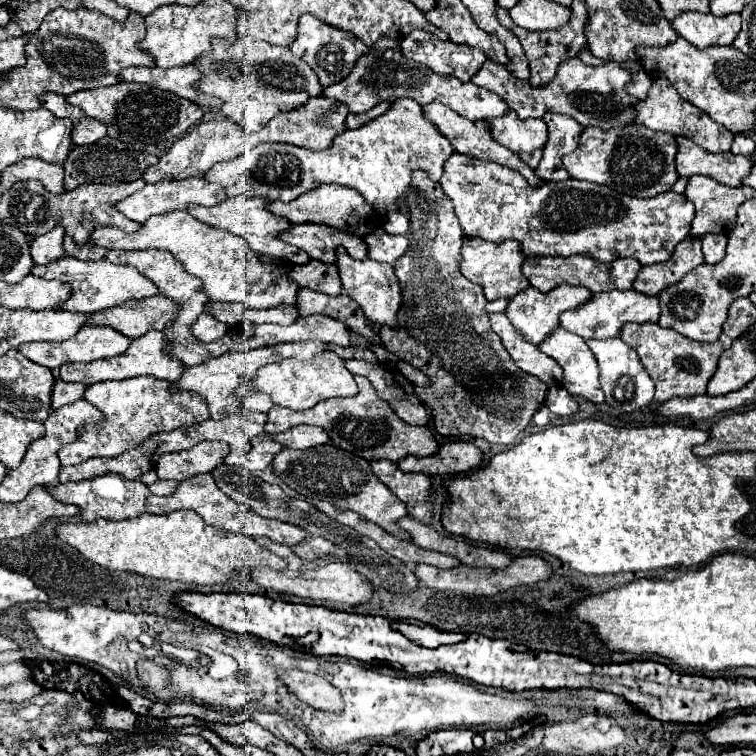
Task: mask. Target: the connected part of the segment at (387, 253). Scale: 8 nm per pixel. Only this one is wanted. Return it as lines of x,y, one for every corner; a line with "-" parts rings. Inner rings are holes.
376,229
374,233
366,235
364,241
370,247
370,259
384,261
384,263
394,263
408,249
408,239
406,237
394,237
394,235
388,235
382,229

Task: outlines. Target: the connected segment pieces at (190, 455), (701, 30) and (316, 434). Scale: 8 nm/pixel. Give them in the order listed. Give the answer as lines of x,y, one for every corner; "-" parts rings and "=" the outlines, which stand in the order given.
202,441
192,449
178,453
164,453
156,463
156,473
160,479
186,481
198,473
210,473
214,467
224,463
230,453
226,443
=
682,13
672,21
672,27
694,47
732,45
740,31
740,13
716,17
712,13
=
314,425
292,427
284,433
276,433
274,439
280,441
288,449
312,449
312,447
330,443
326,431
322,431
322,427
314,427

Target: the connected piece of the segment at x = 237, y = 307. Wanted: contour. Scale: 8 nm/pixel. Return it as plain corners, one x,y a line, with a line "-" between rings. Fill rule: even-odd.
212,301
206,311
212,313
212,317
216,317
222,323
240,323
242,315
244,315
244,303
224,303
224,301

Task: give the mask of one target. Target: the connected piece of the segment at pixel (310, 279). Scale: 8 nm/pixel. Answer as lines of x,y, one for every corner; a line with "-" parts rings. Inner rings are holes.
310,259
304,265
294,265
290,269
290,277
294,281
298,281
300,287
310,287
310,289
322,291
326,295
342,295
344,293
340,279
338,279
336,265
330,265
330,263

